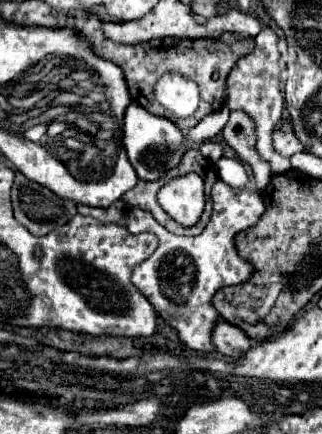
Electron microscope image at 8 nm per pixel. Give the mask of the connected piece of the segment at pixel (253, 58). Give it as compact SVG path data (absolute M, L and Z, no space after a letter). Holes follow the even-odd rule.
M263 28L261 30L261 42L257 40L253 52L247 54L243 60L239 60L235 64L235 68L229 72L225 82L227 82L225 104L231 110L247 112L255 120L255 126L257 126L257 152L259 152L259 156L265 158L271 164L273 174L289 171L289 168L291 168L289 158L285 158L279 152L275 152L273 142L271 142L271 134L273 134L277 122L281 120L281 112L283 112L283 106L285 106L283 94L281 94L281 86L279 86L277 34L271 28ZM263 96L267 96L267 100L263 100Z

